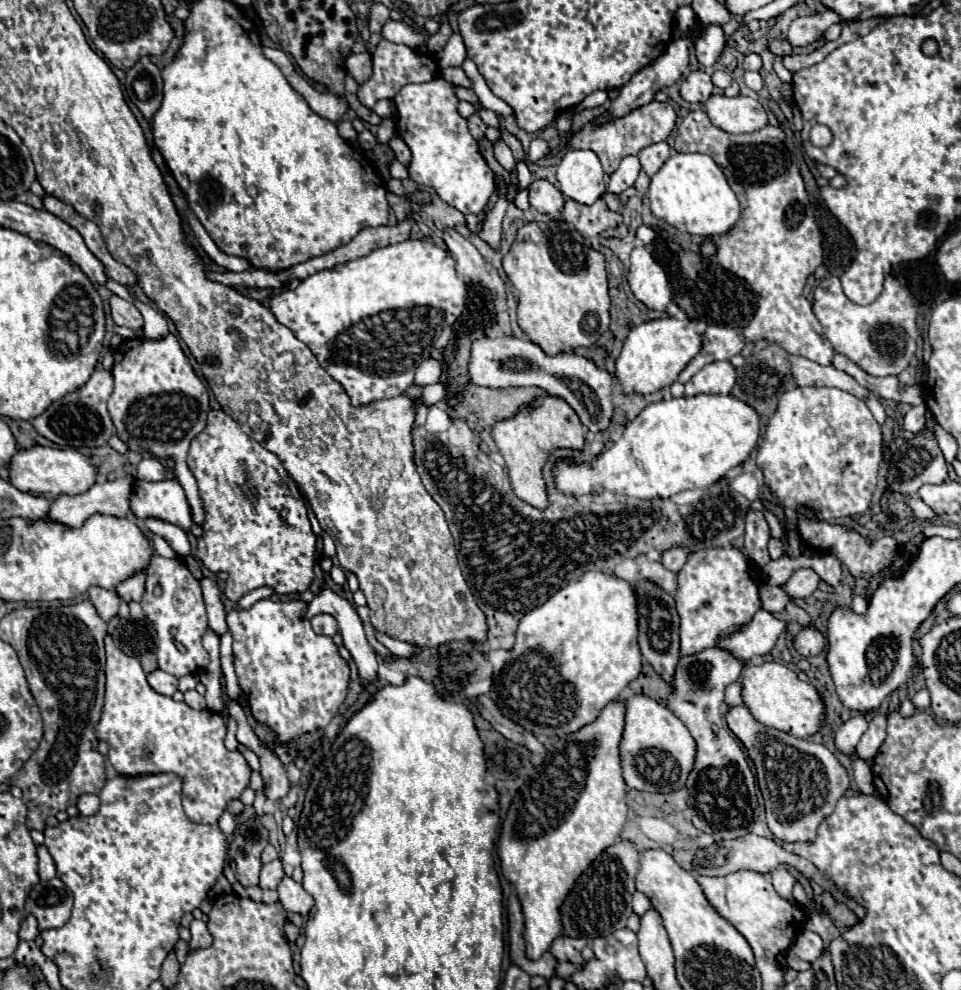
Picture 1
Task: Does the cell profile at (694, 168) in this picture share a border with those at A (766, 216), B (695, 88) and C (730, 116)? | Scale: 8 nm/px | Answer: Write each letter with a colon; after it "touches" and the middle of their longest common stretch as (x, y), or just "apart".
A: touches (726, 181)
B: apart
C: apart

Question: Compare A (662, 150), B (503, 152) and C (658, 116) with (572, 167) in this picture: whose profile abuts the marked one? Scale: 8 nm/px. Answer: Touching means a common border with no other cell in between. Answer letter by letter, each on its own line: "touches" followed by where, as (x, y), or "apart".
A: apart
B: apart
C: touches (595, 154)

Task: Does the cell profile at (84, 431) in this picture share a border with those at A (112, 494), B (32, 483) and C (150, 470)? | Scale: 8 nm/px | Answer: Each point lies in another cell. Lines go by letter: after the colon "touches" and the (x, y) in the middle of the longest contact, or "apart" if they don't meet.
A: apart
B: touches (67, 448)
C: apart

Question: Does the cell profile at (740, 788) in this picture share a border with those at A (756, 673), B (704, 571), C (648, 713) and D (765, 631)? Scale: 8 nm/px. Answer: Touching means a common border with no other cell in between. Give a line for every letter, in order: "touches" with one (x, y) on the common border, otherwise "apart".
A: touches (740, 670)
B: touches (698, 652)
C: touches (690, 735)
D: touches (729, 653)

